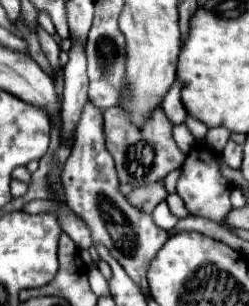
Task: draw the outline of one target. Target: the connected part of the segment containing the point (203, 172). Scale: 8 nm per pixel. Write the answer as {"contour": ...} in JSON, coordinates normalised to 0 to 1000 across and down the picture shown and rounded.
{"contour":[[[791,474],[751,500],[751,520],[727,546],[727,578],[711,592],[711,631],[743,657],[743,676],[767,703],[831,709],[847,722],[896,722],[928,690],[928,657],[920,657],[928,605],[880,565],[871,507],[823,474]]]}

